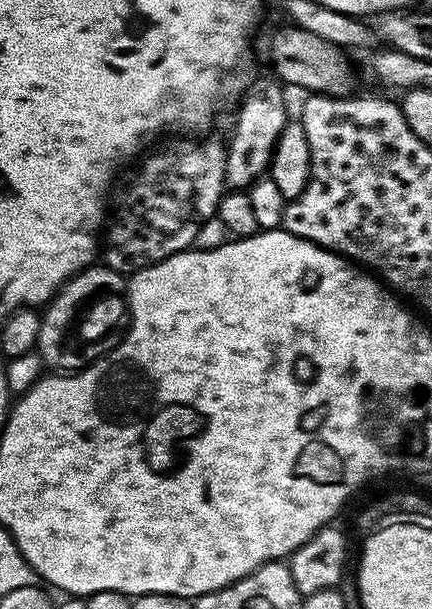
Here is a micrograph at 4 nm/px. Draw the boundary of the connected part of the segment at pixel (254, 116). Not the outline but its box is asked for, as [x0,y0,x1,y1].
[226,81,288,187]

